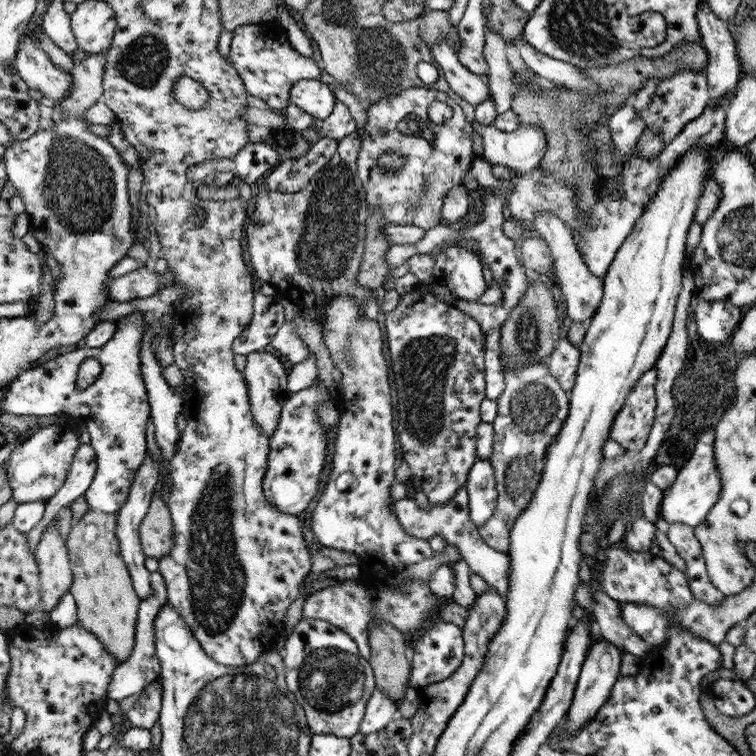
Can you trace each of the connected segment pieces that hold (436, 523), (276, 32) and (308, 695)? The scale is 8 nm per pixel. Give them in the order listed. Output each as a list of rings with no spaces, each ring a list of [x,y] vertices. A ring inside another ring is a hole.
[[[466,487],[459,488],[449,502],[444,504],[431,504],[430,502],[428,510],[422,510],[415,500],[408,498],[395,500],[391,508],[406,534],[426,540],[434,535],[440,535],[444,537],[447,545],[458,547],[457,557],[464,559],[471,570],[479,574],[489,586],[497,588],[500,596],[505,600],[509,585],[509,556],[488,546],[483,536],[476,530],[476,526],[470,522],[469,496]]]
[[[277,22],[250,23],[233,30],[230,60],[241,74],[245,87],[256,98],[262,98],[274,109],[290,104],[292,85],[299,80],[322,78],[322,71],[310,58],[301,56],[290,45],[286,32]]]
[[[303,618],[284,641],[285,681],[304,708],[312,735],[350,739],[359,733],[366,703],[375,689],[375,676],[354,640],[327,620]]]

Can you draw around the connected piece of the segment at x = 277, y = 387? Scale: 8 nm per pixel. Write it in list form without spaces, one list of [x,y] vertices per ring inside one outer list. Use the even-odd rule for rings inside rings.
[[[270,348],[247,354],[245,358],[246,363],[244,364],[243,372],[249,388],[251,409],[253,410],[255,421],[261,426],[261,431],[270,438],[274,429],[278,426],[282,405],[290,395],[286,389],[286,370],[278,355]]]

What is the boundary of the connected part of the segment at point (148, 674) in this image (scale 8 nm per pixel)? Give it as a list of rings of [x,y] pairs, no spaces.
[[[159,571],[152,573],[152,587],[153,594],[141,599],[140,610],[137,614],[136,646],[129,658],[121,662],[115,670],[106,700],[119,701],[131,694],[138,694],[161,676],[161,663],[156,651],[156,618],[167,603],[168,586]]]

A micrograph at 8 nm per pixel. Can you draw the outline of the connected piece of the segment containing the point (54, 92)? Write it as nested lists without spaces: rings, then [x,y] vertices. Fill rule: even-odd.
[[[31,26],[22,36],[14,63],[23,81],[31,89],[39,90],[43,96],[56,100],[54,108],[57,108],[57,104],[69,95],[72,88],[71,73],[50,62],[51,57],[30,38],[30,29]]]

